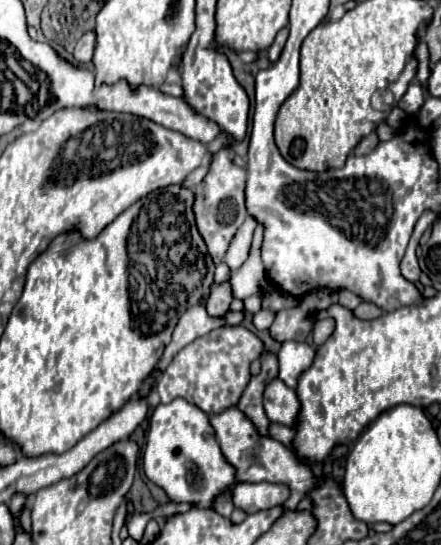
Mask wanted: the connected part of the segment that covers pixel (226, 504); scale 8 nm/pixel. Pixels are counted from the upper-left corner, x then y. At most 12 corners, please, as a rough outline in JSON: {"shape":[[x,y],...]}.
{"shape":[[231,489],[221,491],[213,499],[213,511],[229,517],[233,511]]}

